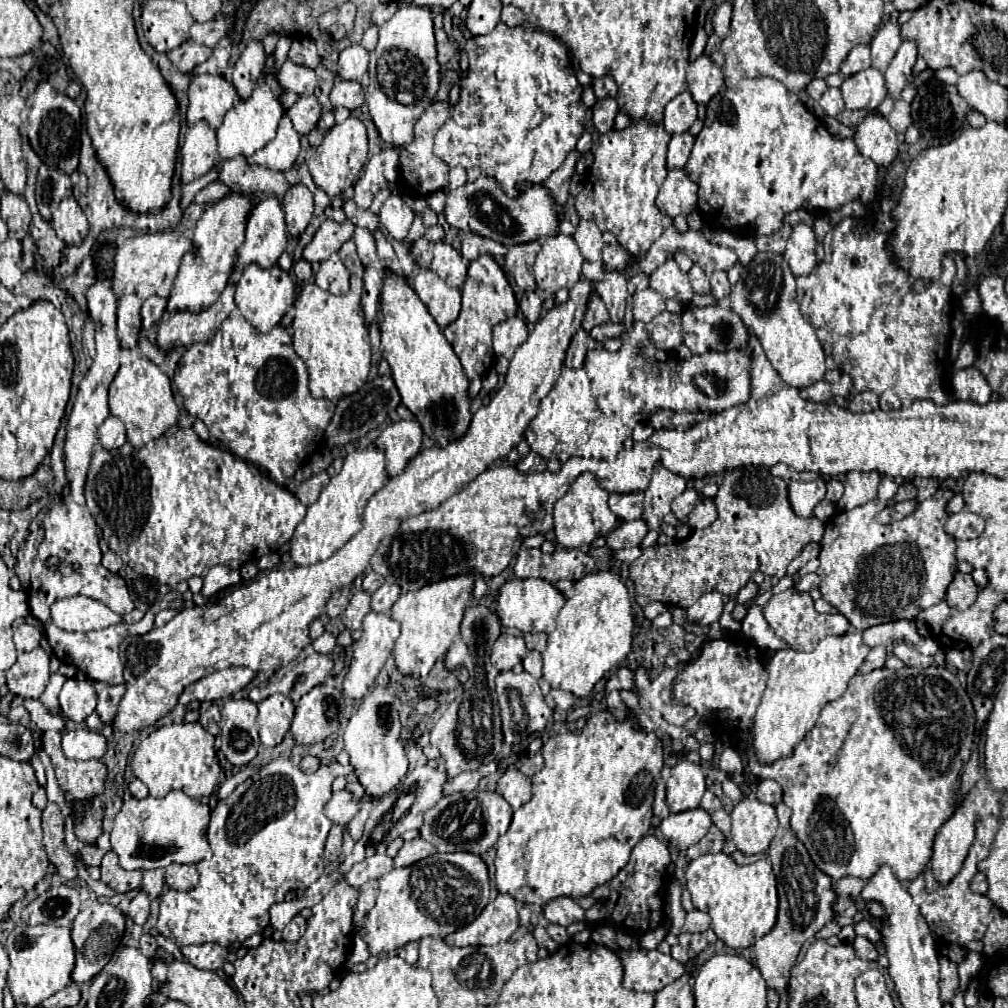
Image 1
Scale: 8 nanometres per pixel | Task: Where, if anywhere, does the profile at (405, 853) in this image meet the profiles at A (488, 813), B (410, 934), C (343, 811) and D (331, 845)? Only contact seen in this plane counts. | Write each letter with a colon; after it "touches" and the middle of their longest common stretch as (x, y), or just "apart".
A: touches (428, 842)
B: touches (414, 862)
C: apart
D: apart

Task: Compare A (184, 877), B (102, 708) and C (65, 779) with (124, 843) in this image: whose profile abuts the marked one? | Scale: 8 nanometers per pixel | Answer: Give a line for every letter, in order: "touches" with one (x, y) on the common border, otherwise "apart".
A: touches (179, 863)
B: apart
C: apart

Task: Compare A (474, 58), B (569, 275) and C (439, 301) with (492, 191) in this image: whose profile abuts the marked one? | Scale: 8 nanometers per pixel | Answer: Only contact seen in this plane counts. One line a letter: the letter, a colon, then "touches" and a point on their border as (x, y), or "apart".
A: touches (504, 192)
B: touches (549, 236)
C: apart

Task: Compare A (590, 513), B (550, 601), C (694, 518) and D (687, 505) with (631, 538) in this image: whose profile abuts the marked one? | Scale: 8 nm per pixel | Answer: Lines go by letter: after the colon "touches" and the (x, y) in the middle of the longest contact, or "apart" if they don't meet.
A: touches (612, 529)
B: apart
C: apart
D: apart

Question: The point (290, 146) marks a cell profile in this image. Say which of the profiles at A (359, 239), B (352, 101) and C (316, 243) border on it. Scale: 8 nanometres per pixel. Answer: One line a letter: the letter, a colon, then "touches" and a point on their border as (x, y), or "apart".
A: apart
B: apart
C: apart

